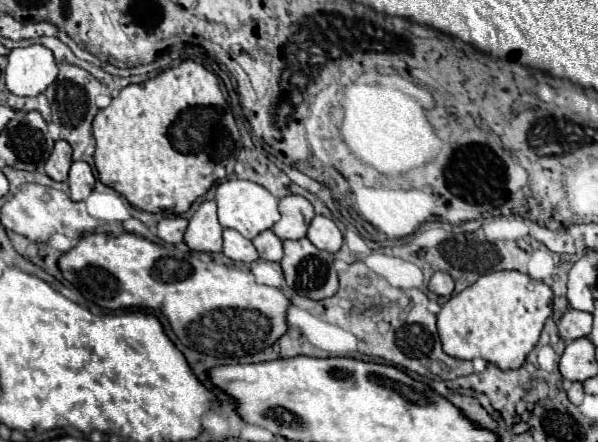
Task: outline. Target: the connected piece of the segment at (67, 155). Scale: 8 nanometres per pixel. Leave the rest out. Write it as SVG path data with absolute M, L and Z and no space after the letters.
M57 141L51 157L45 163L45 171L55 181L67 181L67 173L71 167L71 147L67 141Z

